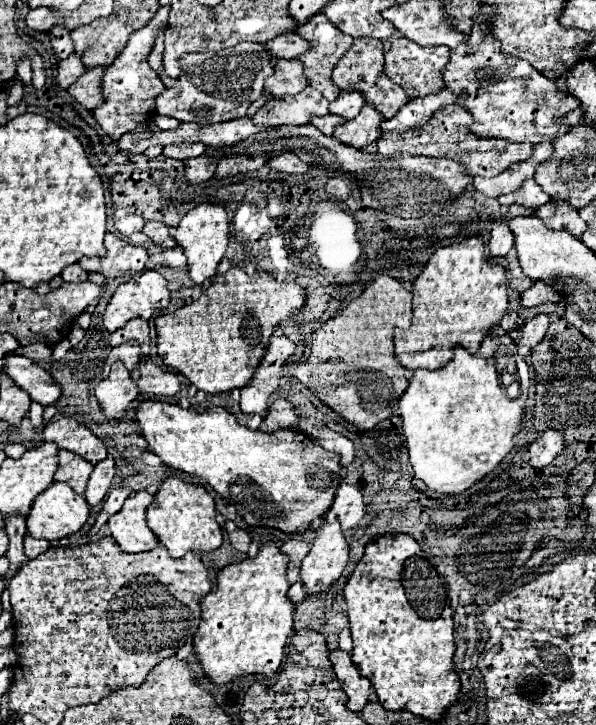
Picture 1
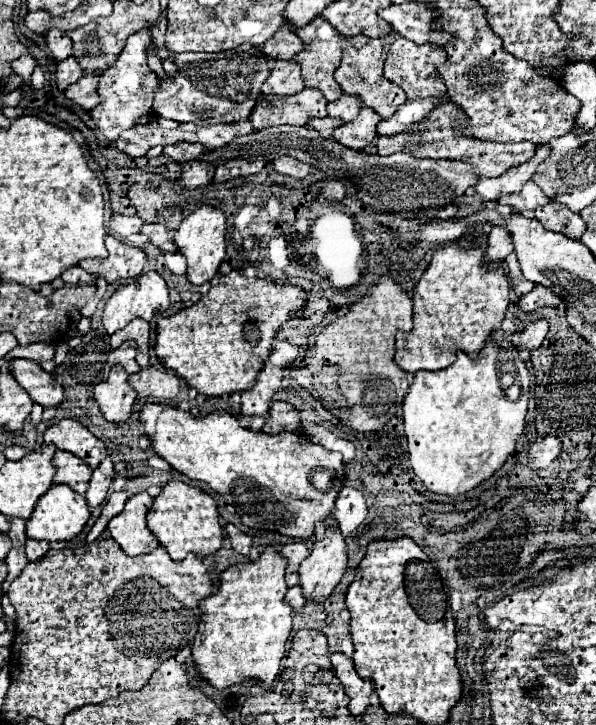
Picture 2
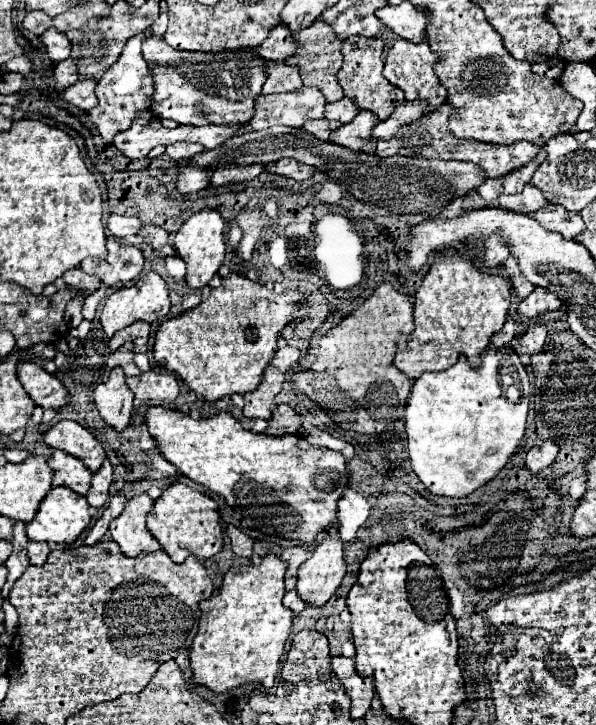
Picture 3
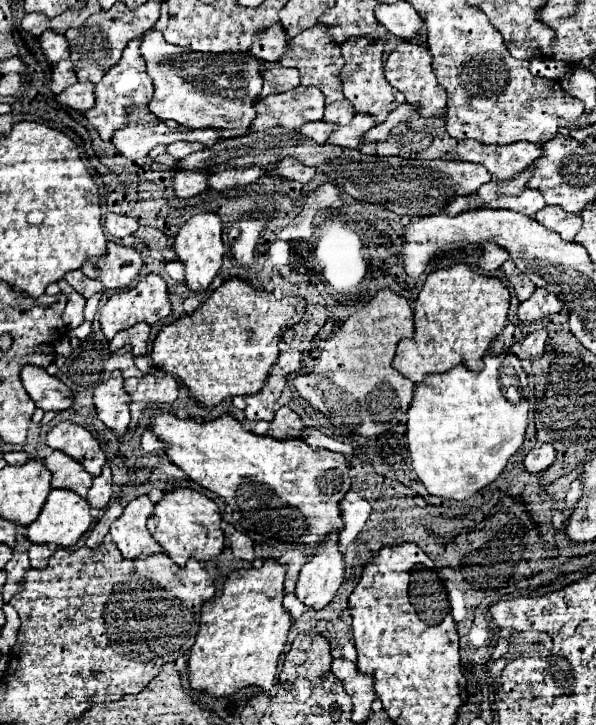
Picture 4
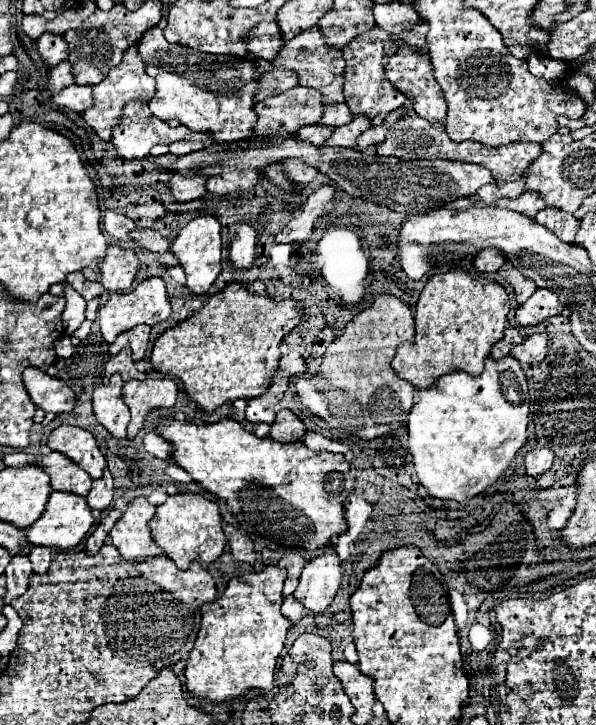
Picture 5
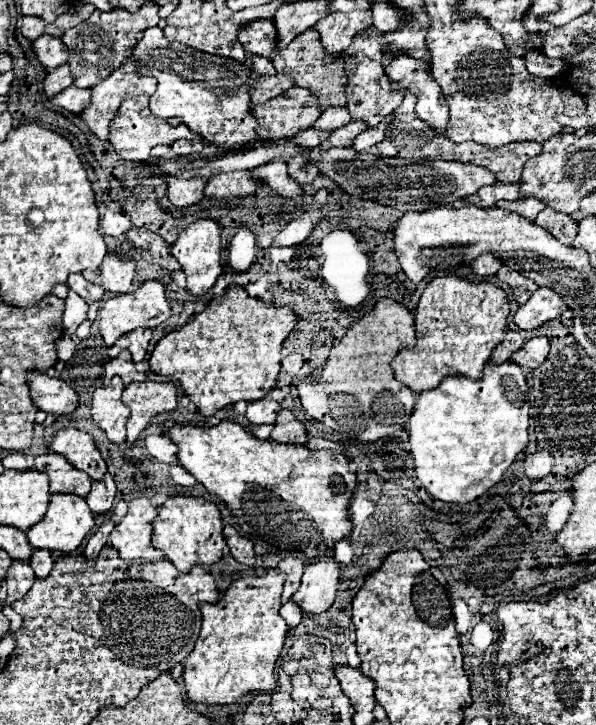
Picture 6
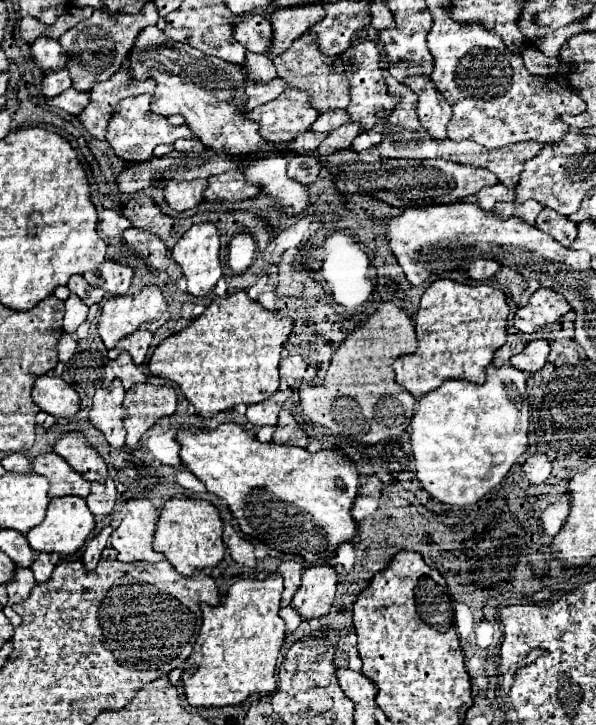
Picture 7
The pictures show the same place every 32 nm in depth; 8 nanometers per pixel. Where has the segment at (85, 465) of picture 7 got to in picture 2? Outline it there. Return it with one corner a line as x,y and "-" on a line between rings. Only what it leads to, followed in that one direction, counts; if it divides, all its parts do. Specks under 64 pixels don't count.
70,418
52,424
44,432
44,442
82,458
92,470
106,458
104,444
88,428

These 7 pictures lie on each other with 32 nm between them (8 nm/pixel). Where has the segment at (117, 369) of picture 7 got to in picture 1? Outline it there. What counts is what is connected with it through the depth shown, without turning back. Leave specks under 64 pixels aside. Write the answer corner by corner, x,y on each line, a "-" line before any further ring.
122,344
122,346
116,346
110,350
110,356
108,356
108,362
114,364
116,360
120,360
128,372
136,370
138,368
138,356
140,356
140,346
136,344

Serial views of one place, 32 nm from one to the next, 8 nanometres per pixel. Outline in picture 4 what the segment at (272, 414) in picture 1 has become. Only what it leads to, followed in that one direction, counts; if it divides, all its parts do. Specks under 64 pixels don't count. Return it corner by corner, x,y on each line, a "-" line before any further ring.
282,406
274,420
270,422
270,430
268,436
276,438
276,440
288,440
288,438
300,438
304,430
304,424
300,420
300,416
296,416
296,412
292,412
288,406

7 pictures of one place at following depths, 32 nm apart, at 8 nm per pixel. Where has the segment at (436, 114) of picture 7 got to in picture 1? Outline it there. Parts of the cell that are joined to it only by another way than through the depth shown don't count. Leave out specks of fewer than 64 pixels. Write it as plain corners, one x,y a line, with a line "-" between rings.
396,38
390,44
390,50
386,52
384,72
386,76
404,88
408,98
424,98
428,94
440,92
446,84
442,80
442,68
448,64
448,48
446,46
420,46
414,40
408,38

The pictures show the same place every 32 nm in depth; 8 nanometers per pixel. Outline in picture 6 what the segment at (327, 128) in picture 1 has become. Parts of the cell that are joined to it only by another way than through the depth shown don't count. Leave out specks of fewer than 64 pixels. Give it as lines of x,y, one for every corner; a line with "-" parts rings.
308,128
308,130
304,130
304,132
298,132
292,142
294,142
296,146
300,146
300,148
316,148
316,146
320,146
320,142
326,140
328,136
330,136
330,132
316,132
316,128

